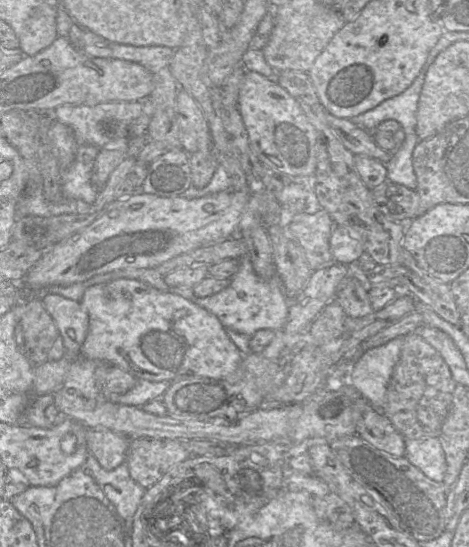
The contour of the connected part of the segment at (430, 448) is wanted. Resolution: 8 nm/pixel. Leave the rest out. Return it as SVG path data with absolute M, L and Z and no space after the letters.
M423 437L405 440L405 458L427 477L443 482L447 464L445 453L438 438Z

